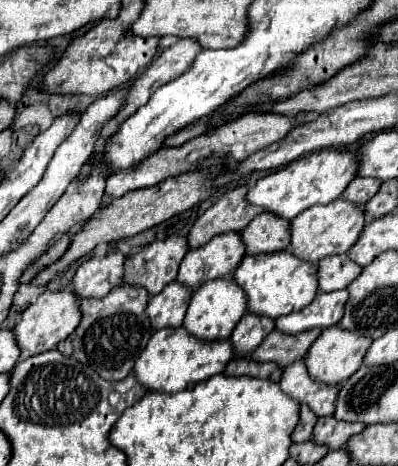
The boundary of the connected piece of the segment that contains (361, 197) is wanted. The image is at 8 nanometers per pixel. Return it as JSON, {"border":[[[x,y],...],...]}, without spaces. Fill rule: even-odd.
{"border":[[[355,177],[349,187],[343,191],[343,199],[349,199],[357,205],[365,205],[381,187],[381,181],[379,179],[373,179],[373,177]]]}

